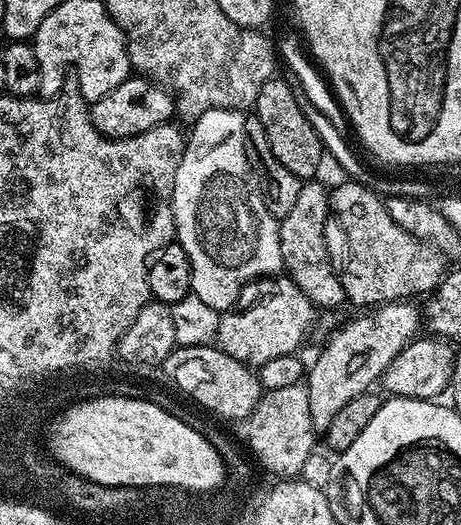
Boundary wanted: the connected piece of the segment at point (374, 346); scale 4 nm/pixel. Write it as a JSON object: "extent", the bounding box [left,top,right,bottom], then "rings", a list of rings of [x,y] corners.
{"extent":[305,301,421,433],"rings":[[[411,301],[384,303],[370,313],[356,314],[359,315],[356,319],[349,320],[340,331],[332,333],[327,348],[316,357],[312,367],[310,364],[305,375],[305,386],[309,393],[309,417],[313,417],[313,429],[317,433],[325,433],[329,429],[329,421],[333,421],[335,414],[344,405],[349,405],[349,401],[353,401],[353,397],[374,388],[377,381],[382,380],[389,361],[393,361],[393,357],[397,357],[397,353],[401,353],[401,349],[420,334],[421,311],[420,308],[418,311],[414,307],[415,305]]]}

